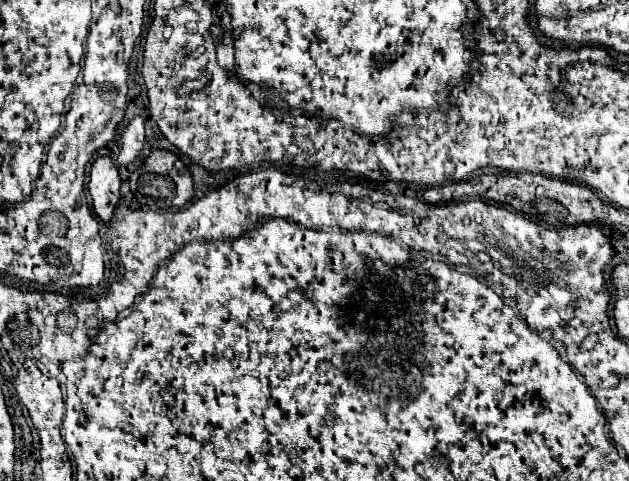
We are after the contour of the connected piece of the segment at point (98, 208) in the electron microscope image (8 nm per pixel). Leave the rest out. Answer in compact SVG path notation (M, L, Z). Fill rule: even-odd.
M97 157L89 173L89 193L93 197L93 211L103 223L109 223L113 209L119 201L121 179L111 157Z

